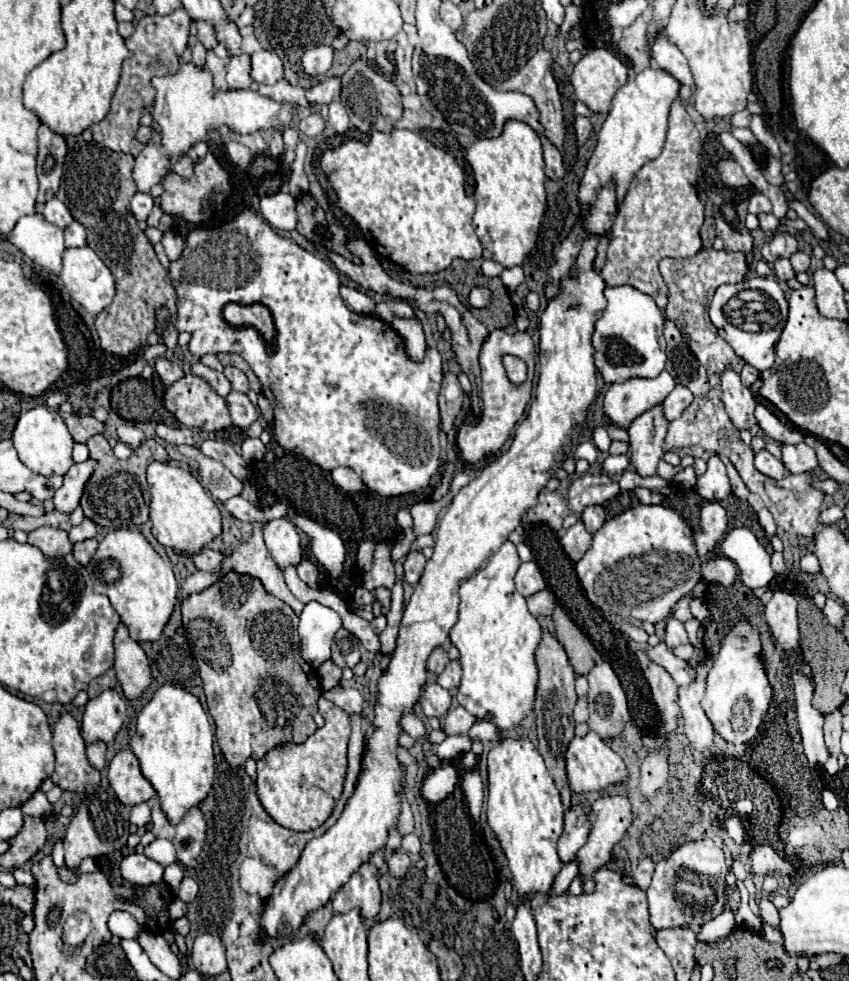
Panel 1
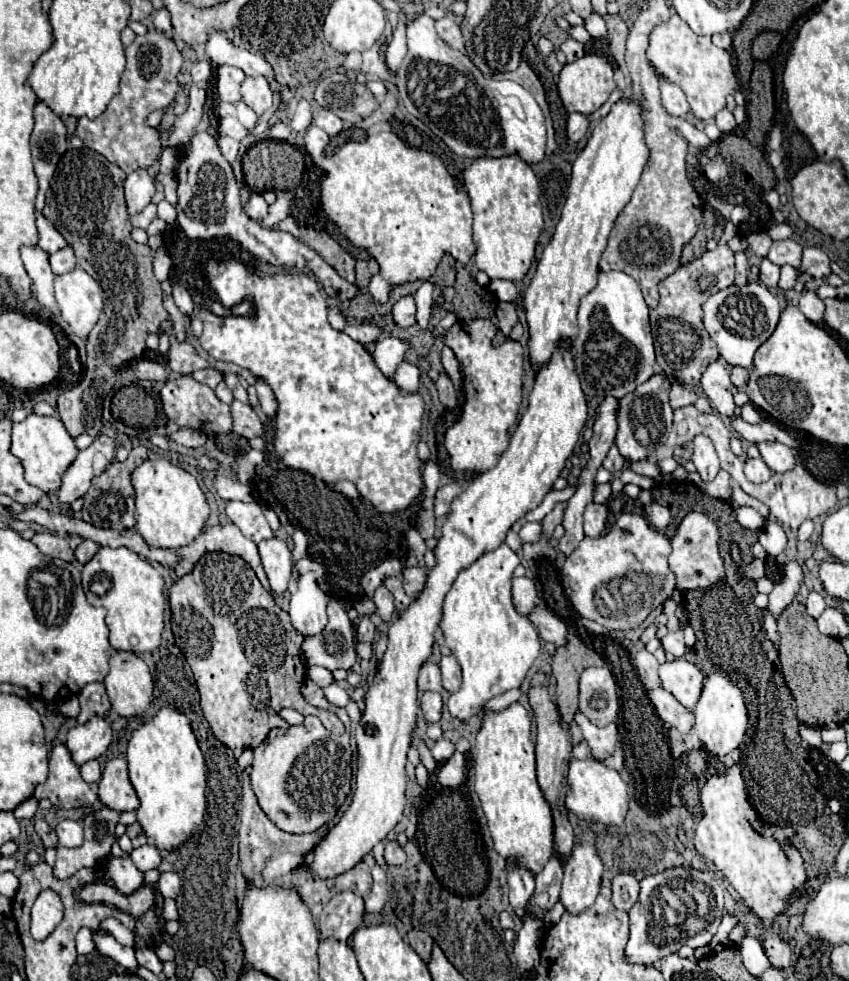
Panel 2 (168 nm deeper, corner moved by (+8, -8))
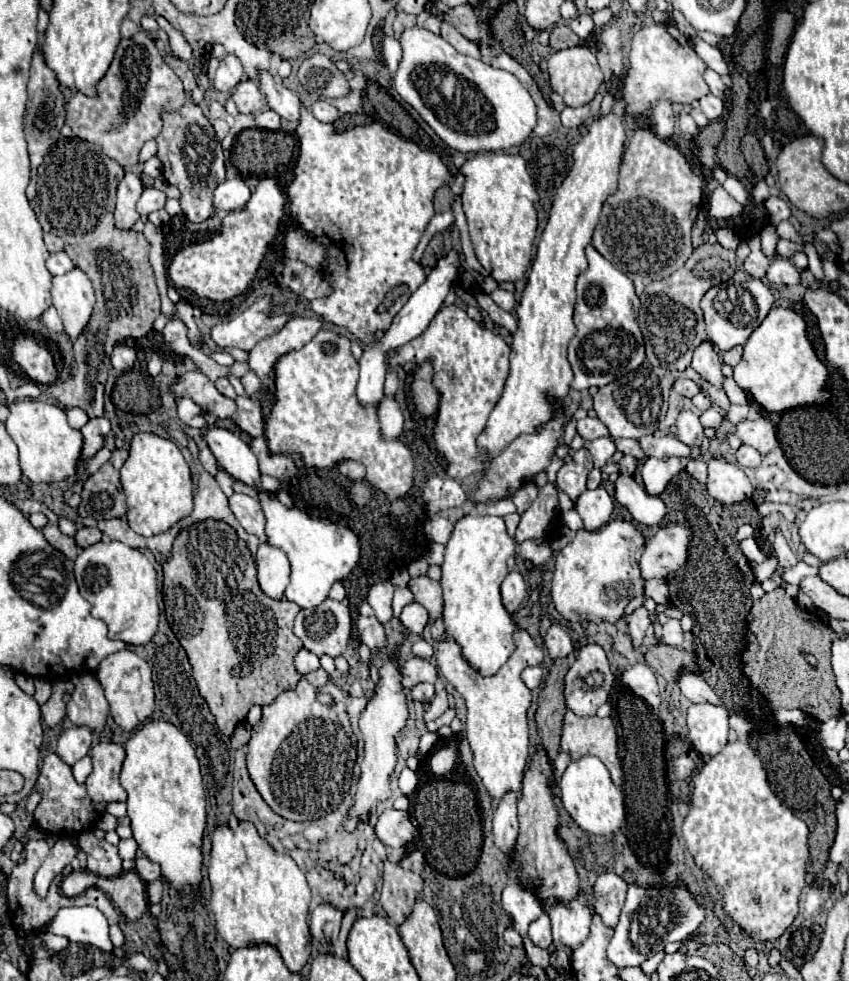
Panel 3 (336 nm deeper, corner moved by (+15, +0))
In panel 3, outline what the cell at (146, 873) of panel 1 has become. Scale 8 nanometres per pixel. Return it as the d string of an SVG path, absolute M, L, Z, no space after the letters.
M85 830L77 840L79 848L87 854L87 870L105 878L115 878L123 874L123 860L119 858L117 846L111 846L107 840L97 840L93 832Z

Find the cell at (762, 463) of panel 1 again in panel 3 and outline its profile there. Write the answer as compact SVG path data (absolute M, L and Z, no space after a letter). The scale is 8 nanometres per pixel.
M745 444L737 450L735 458L737 458L737 462L739 462L743 468L757 468L757 466L761 464L761 454L759 454L755 448L745 446Z

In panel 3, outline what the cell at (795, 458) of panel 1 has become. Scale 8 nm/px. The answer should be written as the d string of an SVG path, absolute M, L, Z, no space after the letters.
M745 418L737 424L735 434L743 440L743 444L753 446L763 456L779 446L777 430L767 418Z

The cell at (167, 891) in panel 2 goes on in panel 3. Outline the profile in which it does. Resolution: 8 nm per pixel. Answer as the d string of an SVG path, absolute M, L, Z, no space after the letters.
M139 856L139 860L137 860L137 874L145 882L161 880L161 866L157 862L151 862L147 856Z

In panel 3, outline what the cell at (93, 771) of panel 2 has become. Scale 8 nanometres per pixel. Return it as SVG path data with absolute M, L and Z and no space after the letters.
M85 756L73 764L73 776L79 784L83 784L89 774L91 774L91 756Z

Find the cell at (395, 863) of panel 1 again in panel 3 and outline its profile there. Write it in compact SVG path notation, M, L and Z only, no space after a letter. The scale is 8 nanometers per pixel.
M385 810L379 816L379 822L375 826L377 838L387 846L387 848L401 848L413 838L413 824L409 820L407 812L399 810Z

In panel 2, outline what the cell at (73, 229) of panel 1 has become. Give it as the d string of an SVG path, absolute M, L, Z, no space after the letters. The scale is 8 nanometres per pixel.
M70 246L58 250L56 254L50 256L50 266L52 266L52 272L56 276L64 274L64 272L72 272L72 268L76 268L76 258L74 258L74 252Z

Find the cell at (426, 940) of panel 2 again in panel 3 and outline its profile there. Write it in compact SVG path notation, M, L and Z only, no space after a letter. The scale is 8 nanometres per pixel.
M383 860L381 906L393 924L401 926L407 920L421 888L423 888L423 880L417 874L403 870L401 866L389 860Z

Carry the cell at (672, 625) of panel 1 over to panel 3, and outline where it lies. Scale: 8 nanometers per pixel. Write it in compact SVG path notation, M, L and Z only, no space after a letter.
M669 620L663 626L663 644L667 644L667 646L681 646L683 644L683 630L679 626L679 620Z

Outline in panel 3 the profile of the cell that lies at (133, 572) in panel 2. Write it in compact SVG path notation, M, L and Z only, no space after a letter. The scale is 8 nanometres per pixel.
M115 540L97 542L79 552L75 560L75 578L81 596L93 606L91 614L107 624L111 640L139 646L155 636L159 622L157 572L143 552Z

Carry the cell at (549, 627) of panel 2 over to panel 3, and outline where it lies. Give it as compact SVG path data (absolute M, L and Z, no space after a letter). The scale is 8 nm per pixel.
M553 624L547 630L547 636L545 636L545 648L547 648L547 652L549 652L549 656L553 660L555 658L565 658L573 650L573 640L571 640L571 636L561 626Z

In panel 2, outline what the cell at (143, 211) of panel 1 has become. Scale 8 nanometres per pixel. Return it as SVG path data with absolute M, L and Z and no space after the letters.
M150 202L150 204L140 212L140 214L132 216L132 220L130 220L130 222L132 222L132 226L148 228L148 224L156 218L156 210L158 210L158 208L156 208L156 204L152 204L152 202Z

